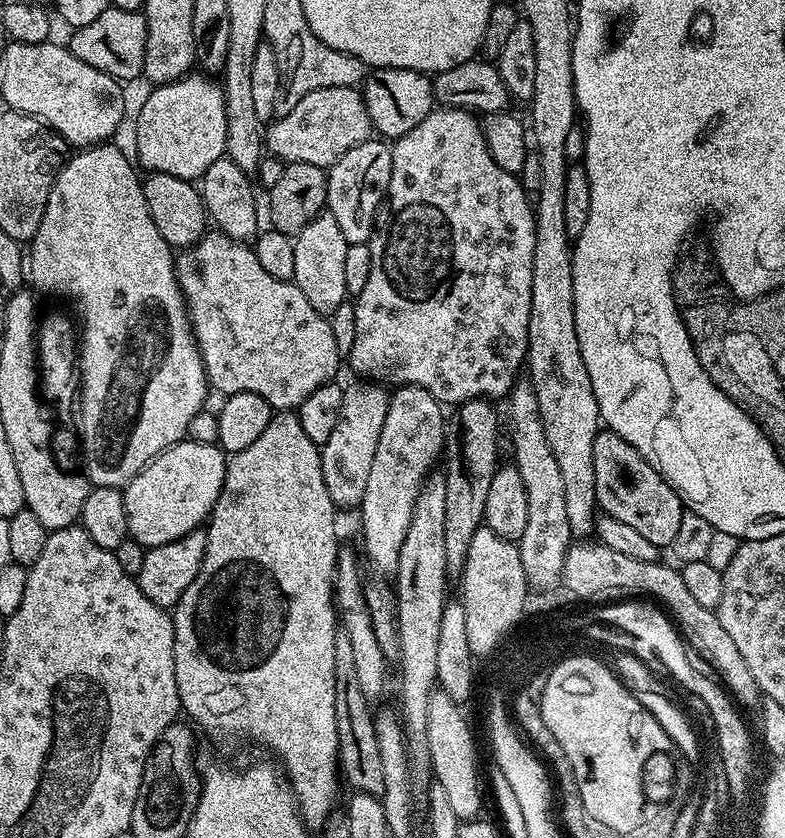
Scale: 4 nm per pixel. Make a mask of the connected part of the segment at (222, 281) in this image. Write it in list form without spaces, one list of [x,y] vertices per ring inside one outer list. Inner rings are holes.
[[[208,230],[201,236],[198,243],[192,245],[191,248],[183,249],[175,257],[175,261],[176,280],[184,289],[184,298],[189,310],[188,320],[192,324],[192,333],[196,335],[196,344],[200,347],[200,357],[208,375],[208,383],[215,391],[217,388],[221,392],[221,397],[227,398],[234,394],[249,392],[258,394],[258,398],[266,398],[266,402],[270,402],[273,410],[296,410],[299,409],[303,400],[310,398],[310,394],[314,394],[314,390],[318,390],[318,386],[331,384],[337,379],[336,371],[339,370],[340,364],[342,368],[342,356],[338,352],[337,343],[334,342],[329,317],[318,314],[318,310],[314,310],[314,306],[310,306],[306,294],[302,294],[302,290],[298,290],[295,282],[274,278],[274,274],[269,274],[262,266],[262,262],[258,262],[255,251],[247,243],[230,238],[225,232]]]

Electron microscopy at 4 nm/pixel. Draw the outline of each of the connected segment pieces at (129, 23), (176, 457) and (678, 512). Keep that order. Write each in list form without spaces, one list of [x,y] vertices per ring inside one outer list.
[[[111,7],[98,14],[90,26],[75,29],[71,33],[70,47],[75,56],[94,66],[94,70],[102,70],[102,74],[110,74],[115,80],[127,82],[144,71],[147,33],[143,11],[131,12]]]
[[[187,438],[155,456],[122,489],[129,537],[147,550],[197,531],[211,517],[212,507],[218,502],[225,467],[223,448]]]
[[[601,430],[594,438],[594,482],[596,503],[603,515],[618,518],[618,522],[626,522],[626,526],[634,526],[634,530],[638,530],[638,534],[643,534],[649,542],[671,546],[674,534],[678,534],[678,525],[682,523],[682,514],[686,511],[685,501],[653,470],[650,462],[646,462],[646,458],[630,446],[630,442],[611,430]]]

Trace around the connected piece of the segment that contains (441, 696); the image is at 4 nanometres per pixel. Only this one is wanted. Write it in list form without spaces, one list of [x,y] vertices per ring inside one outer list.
[[[441,690],[432,693],[427,711],[427,748],[430,750],[429,767],[435,783],[445,787],[446,798],[460,820],[475,819],[481,812],[482,790],[476,760],[476,744],[472,730],[460,712],[459,703]]]

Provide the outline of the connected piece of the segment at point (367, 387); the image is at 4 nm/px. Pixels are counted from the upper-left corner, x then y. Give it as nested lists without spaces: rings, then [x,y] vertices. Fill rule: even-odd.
[[[356,382],[360,384],[347,385],[342,394],[342,410],[338,418],[338,426],[334,426],[334,434],[326,438],[320,448],[322,462],[322,478],[326,482],[326,490],[330,498],[336,503],[337,509],[359,509],[362,498],[366,494],[366,481],[370,479],[370,466],[374,463],[374,450],[378,450],[378,438],[382,435],[382,425],[386,423],[386,410],[390,395],[387,387],[376,382]]]

